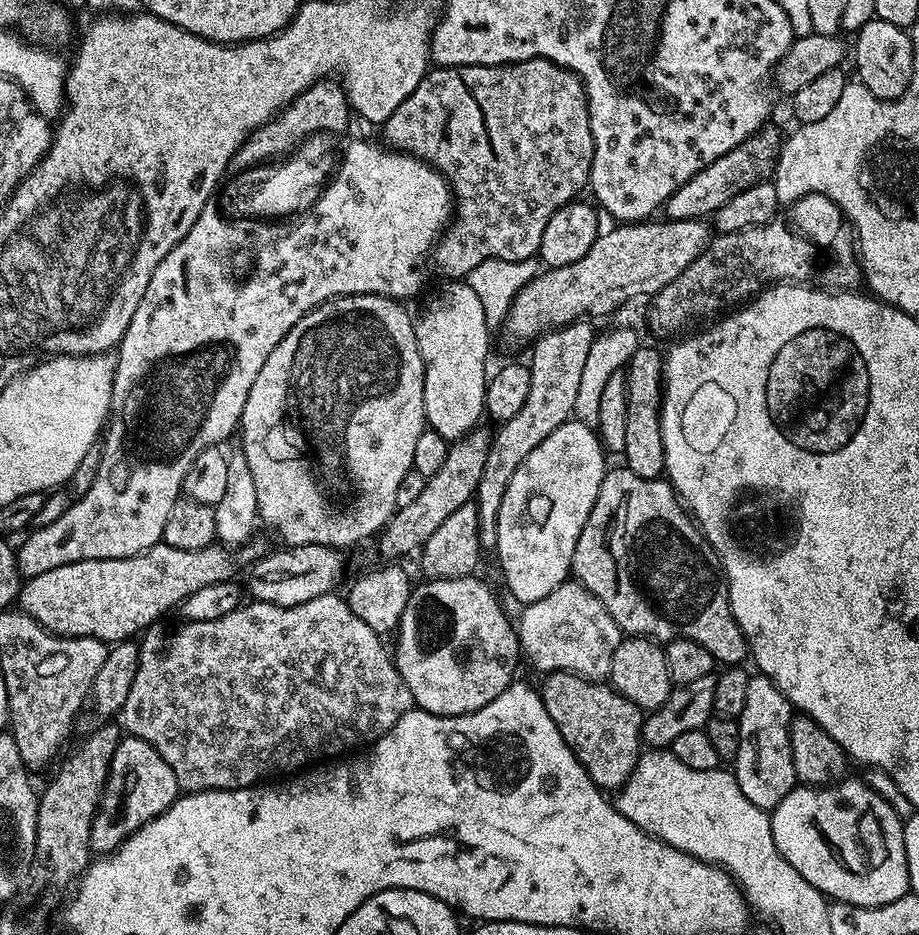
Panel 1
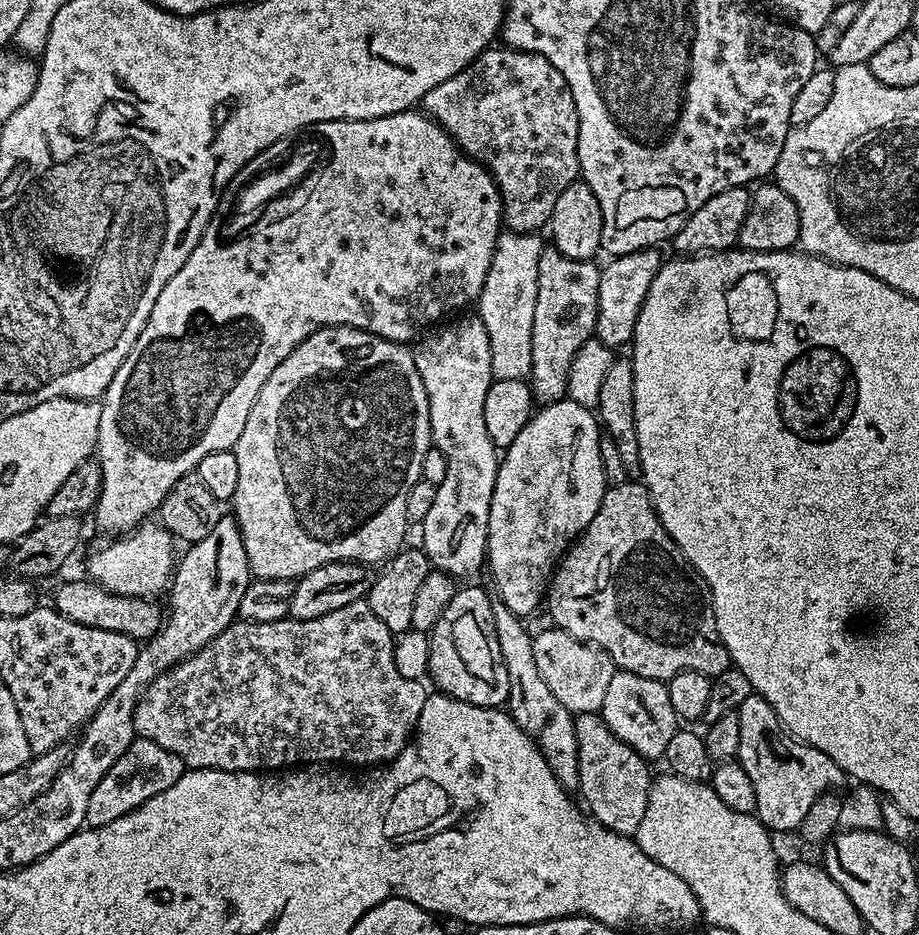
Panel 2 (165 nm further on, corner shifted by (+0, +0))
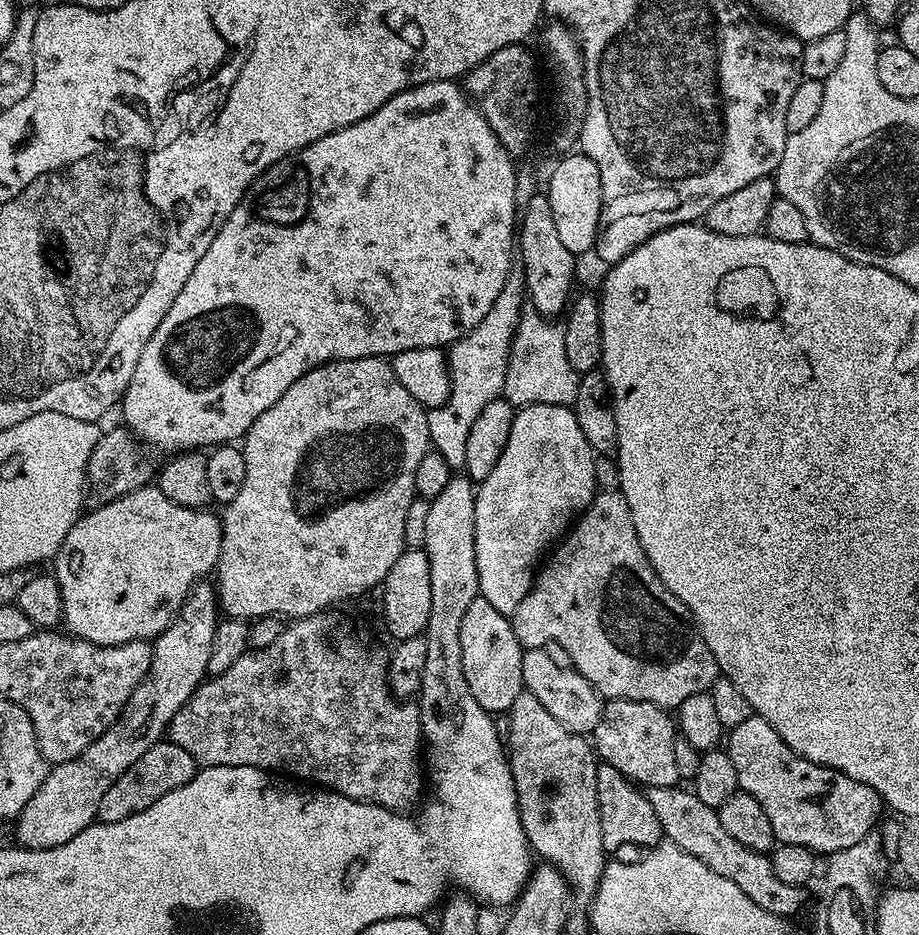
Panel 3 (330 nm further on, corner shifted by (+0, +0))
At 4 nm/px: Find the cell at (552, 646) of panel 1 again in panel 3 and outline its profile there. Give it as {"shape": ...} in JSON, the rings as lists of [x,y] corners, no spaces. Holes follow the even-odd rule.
{"shape":[[[529,648],[522,658],[522,678],[524,687],[566,730],[579,732],[581,734],[591,734],[594,726],[598,726],[600,715],[604,712],[605,701],[602,699],[596,687],[590,683],[581,672],[576,671],[571,666],[559,664],[554,657],[544,648]]]}

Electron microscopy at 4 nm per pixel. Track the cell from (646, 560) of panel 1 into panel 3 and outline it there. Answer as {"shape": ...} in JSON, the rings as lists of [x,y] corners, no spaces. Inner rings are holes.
{"shape":[[[619,490],[615,492],[597,491],[595,498],[592,499],[592,505],[575,521],[571,531],[555,545],[554,551],[547,557],[543,567],[539,569],[532,589],[526,594],[526,598],[522,598],[522,602],[518,602],[518,610],[514,610],[510,619],[521,648],[527,650],[544,648],[548,646],[548,643],[557,644],[572,659],[569,660],[571,667],[581,672],[596,687],[601,697],[608,700],[637,700],[638,702],[650,702],[665,710],[676,710],[679,709],[682,702],[686,702],[686,698],[690,698],[690,694],[708,692],[717,676],[721,675],[714,654],[710,654],[710,646],[706,646],[700,629],[696,627],[692,611],[667,588],[662,582],[662,578],[658,578],[650,558],[646,558],[646,550],[642,550],[642,542],[638,542],[638,534],[634,530],[634,518],[630,518],[630,506],[626,506],[626,498]]]}

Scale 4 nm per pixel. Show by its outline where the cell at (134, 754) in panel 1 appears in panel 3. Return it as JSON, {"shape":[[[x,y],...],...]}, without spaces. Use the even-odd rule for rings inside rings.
{"shape":[[[171,742],[150,746],[150,750],[146,750],[146,754],[142,754],[142,758],[138,758],[138,762],[130,766],[130,770],[123,772],[114,782],[114,786],[106,790],[106,794],[102,794],[102,802],[98,802],[96,820],[102,824],[122,822],[122,818],[130,818],[130,814],[138,814],[146,810],[146,806],[154,806],[154,802],[158,802],[162,794],[170,794],[170,790],[186,786],[186,782],[190,782],[190,778],[194,778],[197,771],[194,758],[182,750],[181,746]]]}

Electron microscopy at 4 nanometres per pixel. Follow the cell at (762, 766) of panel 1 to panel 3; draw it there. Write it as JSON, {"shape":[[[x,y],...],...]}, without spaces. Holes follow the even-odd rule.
{"shape":[[[754,714],[746,718],[746,722],[730,729],[726,736],[726,751],[730,762],[734,762],[734,774],[738,774],[739,791],[753,796],[758,806],[766,810],[766,818],[770,818],[770,830],[774,830],[779,843],[806,846],[817,854],[831,854],[846,850],[846,846],[854,846],[854,842],[866,838],[866,834],[873,832],[881,823],[880,795],[866,786],[866,782],[858,782],[838,770],[815,764],[805,756],[798,755],[776,733],[774,726],[770,726],[770,722],[760,716]]]}

